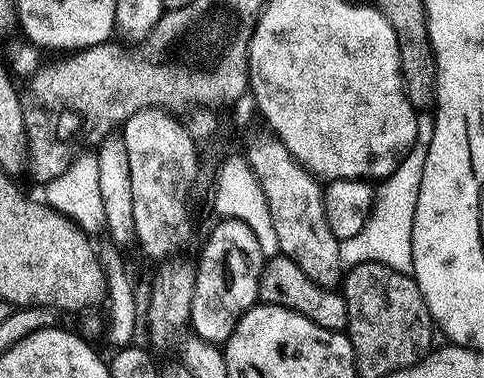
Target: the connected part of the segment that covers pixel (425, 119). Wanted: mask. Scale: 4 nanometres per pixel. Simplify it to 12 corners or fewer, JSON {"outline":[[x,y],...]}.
{"outline":[[417,111],[416,141],[376,188],[342,268],[382,263],[413,274],[411,225],[435,133]]}

